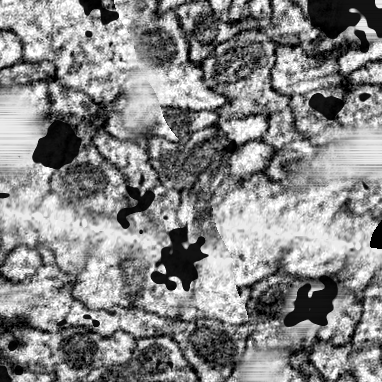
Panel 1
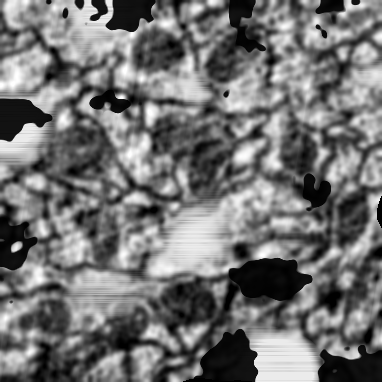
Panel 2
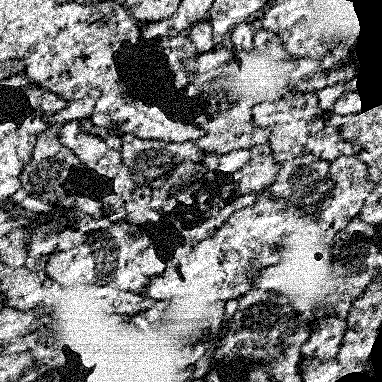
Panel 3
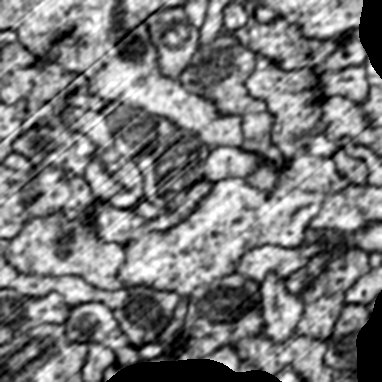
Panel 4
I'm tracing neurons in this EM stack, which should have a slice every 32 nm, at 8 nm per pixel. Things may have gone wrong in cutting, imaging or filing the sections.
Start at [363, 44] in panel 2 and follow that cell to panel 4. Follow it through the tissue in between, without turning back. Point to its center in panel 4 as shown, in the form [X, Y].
[353, 83]

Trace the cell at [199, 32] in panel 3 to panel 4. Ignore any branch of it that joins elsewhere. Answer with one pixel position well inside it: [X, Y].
[196, 9]

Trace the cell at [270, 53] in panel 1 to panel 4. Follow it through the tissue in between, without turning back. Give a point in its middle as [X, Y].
[218, 72]

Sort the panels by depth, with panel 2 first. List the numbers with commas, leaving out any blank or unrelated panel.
2, 3, 1, 4

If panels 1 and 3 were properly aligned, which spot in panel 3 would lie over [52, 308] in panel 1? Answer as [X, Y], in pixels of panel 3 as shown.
[26, 288]

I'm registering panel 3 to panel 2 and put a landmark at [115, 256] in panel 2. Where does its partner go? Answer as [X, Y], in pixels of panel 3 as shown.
[114, 273]

